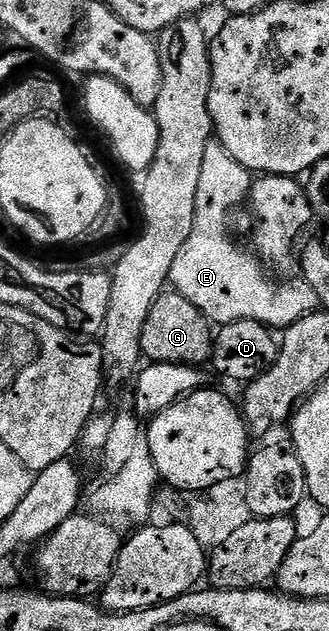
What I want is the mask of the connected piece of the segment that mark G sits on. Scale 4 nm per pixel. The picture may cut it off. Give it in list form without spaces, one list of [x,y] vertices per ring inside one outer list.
[[[165,293],[158,296],[150,313],[146,317],[146,329],[142,329],[140,353],[145,360],[154,363],[191,363],[204,365],[211,360],[214,331],[204,315],[190,303],[186,297],[177,293]]]

